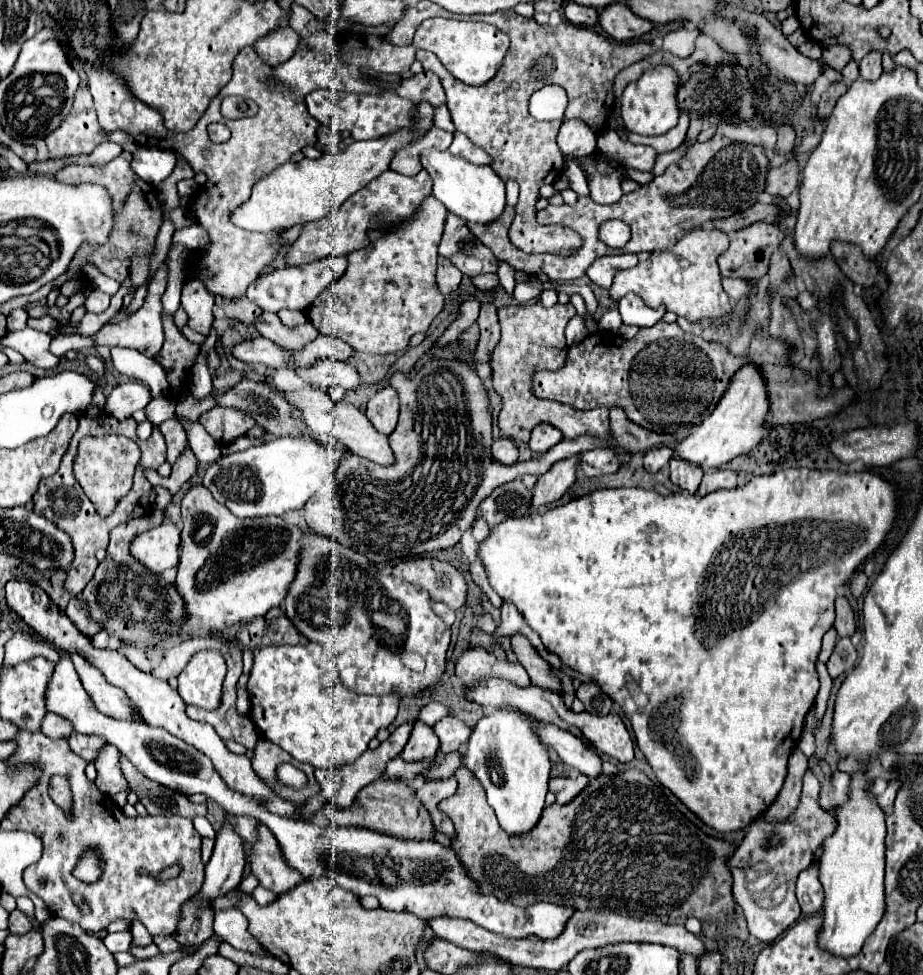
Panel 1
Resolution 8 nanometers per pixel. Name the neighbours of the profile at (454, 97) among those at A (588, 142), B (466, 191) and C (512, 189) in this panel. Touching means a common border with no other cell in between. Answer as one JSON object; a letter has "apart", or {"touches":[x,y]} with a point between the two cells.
{"A":{"touches":[561,126]},"B":{"touches":[496,173]},"C":{"touches":[519,189]}}

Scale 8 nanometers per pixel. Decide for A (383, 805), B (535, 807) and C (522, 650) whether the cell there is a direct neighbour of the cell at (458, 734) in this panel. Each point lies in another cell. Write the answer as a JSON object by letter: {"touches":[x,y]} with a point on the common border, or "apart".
{"A":"apart","B":{"touches":[467,740]},"C":"apart"}

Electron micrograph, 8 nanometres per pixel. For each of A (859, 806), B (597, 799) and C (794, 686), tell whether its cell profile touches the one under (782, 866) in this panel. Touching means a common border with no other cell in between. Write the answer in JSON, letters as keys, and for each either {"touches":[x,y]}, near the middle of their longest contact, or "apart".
{"A":{"touches":[835,828]},"B":{"touches":[732,876]},"C":{"touches":[752,822]}}

